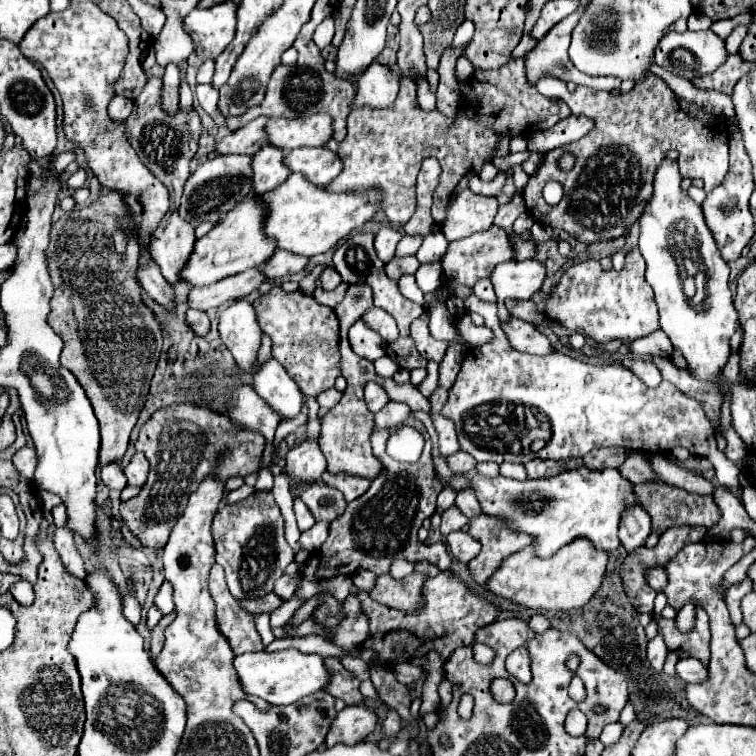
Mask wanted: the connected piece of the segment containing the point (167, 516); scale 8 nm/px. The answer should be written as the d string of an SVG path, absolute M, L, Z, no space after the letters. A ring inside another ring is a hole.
M174 403L170 407L162 407L140 427L140 435L136 441L136 451L142 451L150 463L148 481L140 489L140 493L120 505L120 515L132 535L148 549L162 549L168 541L172 527L176 525L180 513L184 511L188 497L206 479L210 473L218 473L222 483L226 483L232 475L248 475L254 473L260 465L264 451L264 437L254 431L246 431L240 425L232 425L228 429L216 429L212 421L212 409L202 409L190 403ZM228 449L224 455L226 461L216 465L218 451Z

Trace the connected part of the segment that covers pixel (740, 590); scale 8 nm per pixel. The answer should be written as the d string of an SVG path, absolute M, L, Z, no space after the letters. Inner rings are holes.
M744 579L742 583L736 583L732 585L728 591L726 591L726 605L730 609L730 619L734 625L740 625L742 623L742 611L740 611L740 601L746 593L752 591L752 581Z

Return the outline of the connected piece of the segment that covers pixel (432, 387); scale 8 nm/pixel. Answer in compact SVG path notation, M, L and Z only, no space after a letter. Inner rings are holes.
M428 361L427 371L428 375L426 379L422 381L422 383L417 386L417 389L424 395L426 398L430 397L430 395L436 390L438 387L438 367L439 365L435 361Z

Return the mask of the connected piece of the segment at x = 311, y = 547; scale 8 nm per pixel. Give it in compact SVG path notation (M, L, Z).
M316 521L312 529L304 531L302 537L300 537L300 547L308 549L308 551L316 551L320 549L320 545L326 541L328 537L328 527L330 523L328 521Z

